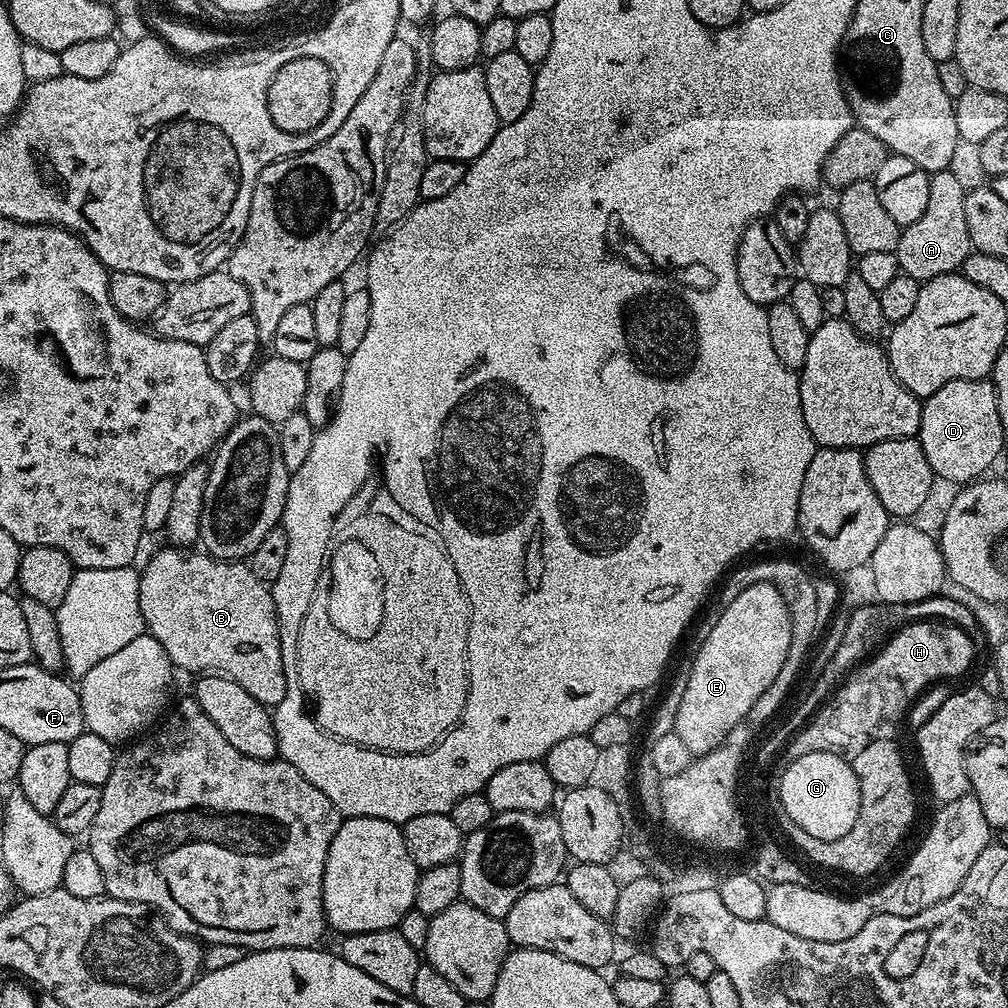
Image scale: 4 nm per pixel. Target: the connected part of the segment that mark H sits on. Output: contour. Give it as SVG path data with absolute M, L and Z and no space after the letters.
M936 618L904 625L852 672L827 702L821 703L812 719L788 741L786 752L795 758L805 756L809 750L859 750L875 740L893 739L900 719L907 714L919 692L926 691L935 680L952 680L971 666L972 644L973 637L967 636L957 624Z

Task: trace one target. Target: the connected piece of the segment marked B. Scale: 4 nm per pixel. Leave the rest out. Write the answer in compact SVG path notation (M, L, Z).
M164 546L142 568L138 602L147 635L162 642L162 650L166 650L179 671L181 668L184 672L195 674L229 676L259 704L275 706L282 702L282 698L286 698L286 674L282 670L280 635L269 585L262 583L247 563L216 560L203 550L191 552L181 551L175 546Z

